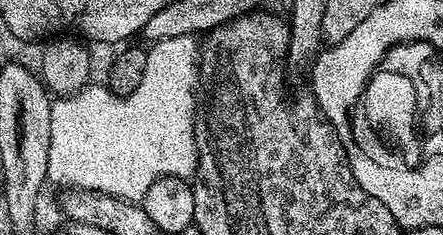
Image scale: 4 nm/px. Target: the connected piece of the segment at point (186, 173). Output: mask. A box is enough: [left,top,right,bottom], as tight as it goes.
[48,35,200,201]

